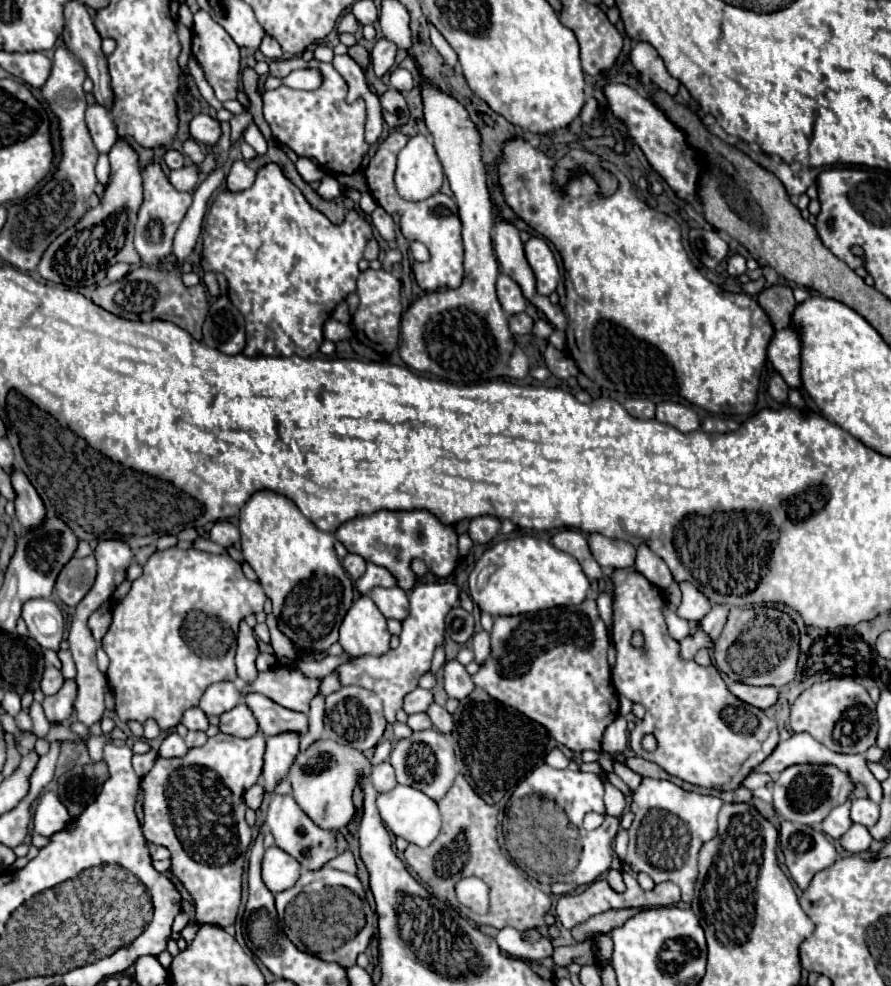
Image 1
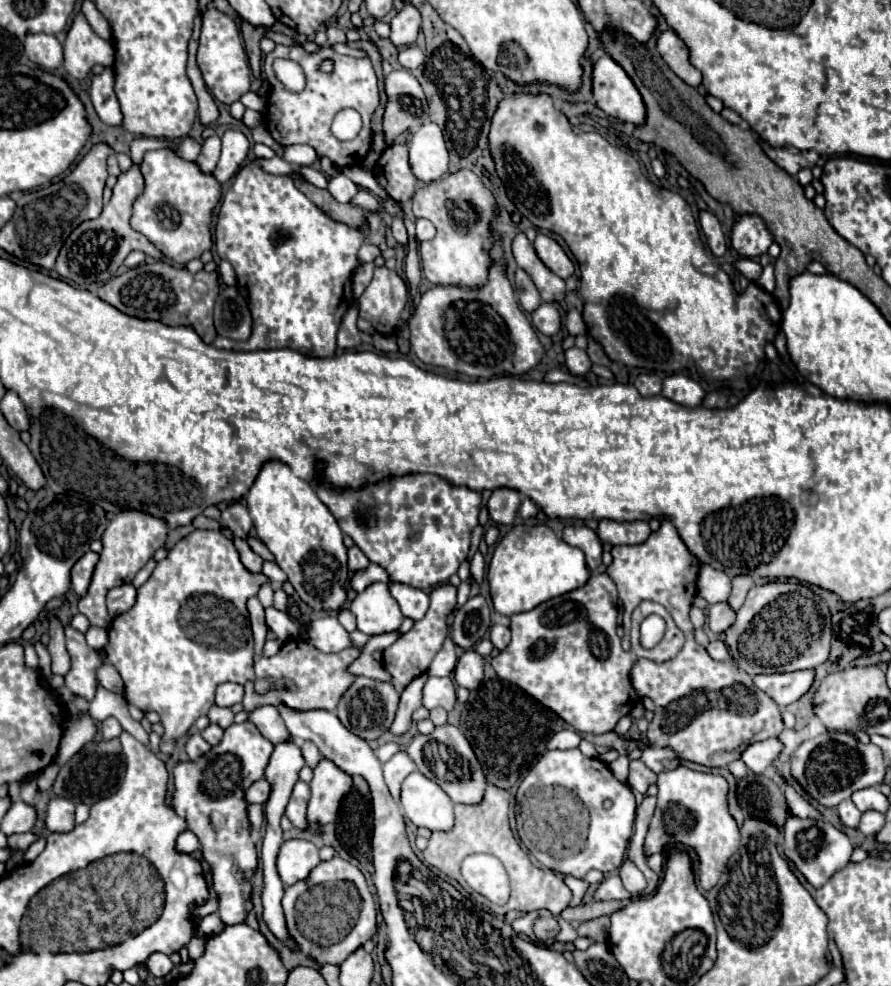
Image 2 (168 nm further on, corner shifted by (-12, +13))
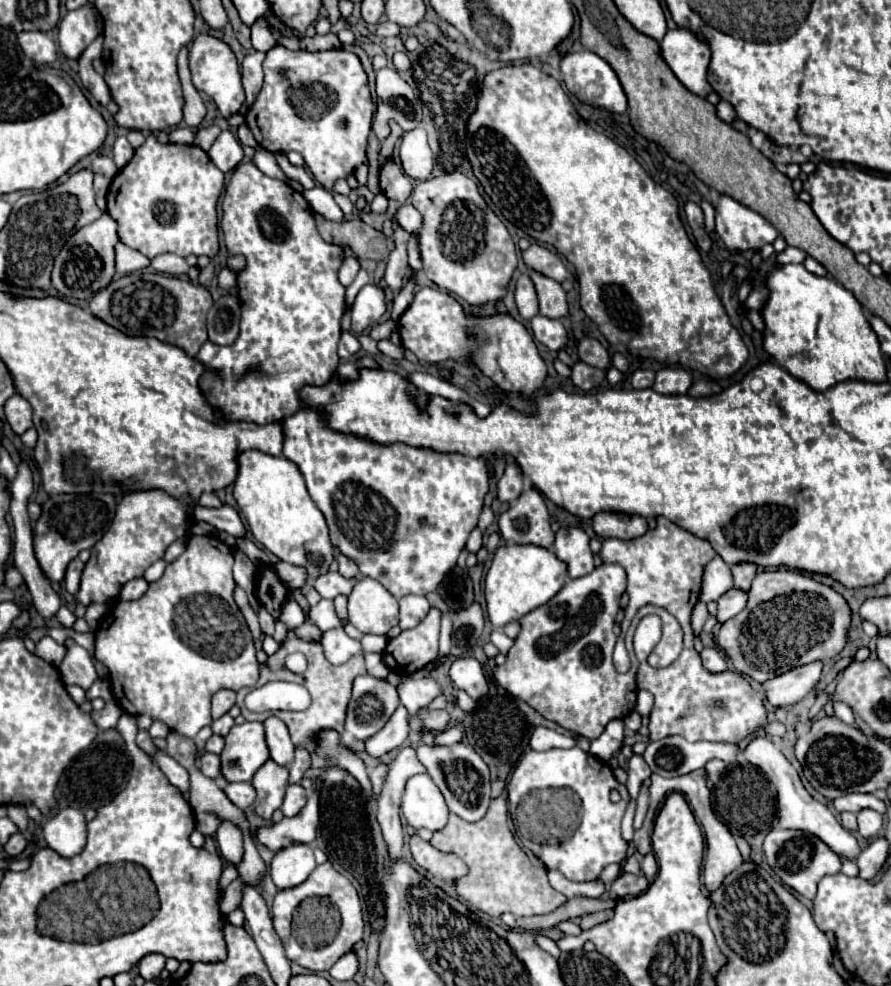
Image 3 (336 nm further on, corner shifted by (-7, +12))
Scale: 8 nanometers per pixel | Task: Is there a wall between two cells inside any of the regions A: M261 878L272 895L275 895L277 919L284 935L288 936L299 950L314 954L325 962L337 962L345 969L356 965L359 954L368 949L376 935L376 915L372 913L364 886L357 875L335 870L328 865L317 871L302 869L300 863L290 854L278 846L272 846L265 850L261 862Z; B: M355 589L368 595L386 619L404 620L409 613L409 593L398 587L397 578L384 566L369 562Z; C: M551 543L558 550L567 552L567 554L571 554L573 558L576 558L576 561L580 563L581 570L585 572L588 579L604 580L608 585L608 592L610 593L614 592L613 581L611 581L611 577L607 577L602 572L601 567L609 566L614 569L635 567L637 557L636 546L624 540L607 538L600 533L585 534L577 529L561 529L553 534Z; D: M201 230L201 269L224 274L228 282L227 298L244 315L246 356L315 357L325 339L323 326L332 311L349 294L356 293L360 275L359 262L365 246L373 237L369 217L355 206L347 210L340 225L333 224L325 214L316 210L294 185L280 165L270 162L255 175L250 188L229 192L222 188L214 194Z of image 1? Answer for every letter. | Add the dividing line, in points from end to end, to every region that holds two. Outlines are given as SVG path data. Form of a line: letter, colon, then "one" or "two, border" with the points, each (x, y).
A: two, border (303, 869), (297, 880), (290, 887), (283, 889), (275, 895)
B: two, border (396, 585), (388, 587), (375, 585), (367, 594)
C: two, border (587, 534), (586, 538), (589, 549), (593, 558), (601, 566)
D: one

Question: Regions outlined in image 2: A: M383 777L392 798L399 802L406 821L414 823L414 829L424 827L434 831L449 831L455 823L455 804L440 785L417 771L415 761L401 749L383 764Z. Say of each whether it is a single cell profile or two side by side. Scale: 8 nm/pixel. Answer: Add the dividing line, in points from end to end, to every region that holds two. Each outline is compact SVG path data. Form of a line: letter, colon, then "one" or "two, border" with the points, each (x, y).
A: two, border (416, 770), (401, 783), (399, 801)

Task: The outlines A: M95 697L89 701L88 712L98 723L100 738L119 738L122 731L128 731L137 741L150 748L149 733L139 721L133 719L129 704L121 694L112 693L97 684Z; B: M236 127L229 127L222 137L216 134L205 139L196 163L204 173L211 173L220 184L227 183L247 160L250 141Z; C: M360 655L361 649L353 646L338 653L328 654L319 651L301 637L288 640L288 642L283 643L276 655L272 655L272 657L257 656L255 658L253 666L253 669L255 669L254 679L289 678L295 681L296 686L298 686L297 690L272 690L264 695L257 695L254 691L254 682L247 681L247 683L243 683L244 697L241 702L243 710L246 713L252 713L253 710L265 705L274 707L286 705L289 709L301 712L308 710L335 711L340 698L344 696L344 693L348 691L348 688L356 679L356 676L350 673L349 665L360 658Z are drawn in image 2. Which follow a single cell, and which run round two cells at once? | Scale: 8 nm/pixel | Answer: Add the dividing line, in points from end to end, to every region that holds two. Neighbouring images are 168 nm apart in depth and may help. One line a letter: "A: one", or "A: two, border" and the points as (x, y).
A: two, border (98, 723), (108, 716), (113, 716), (123, 730)
B: two, border (221, 138), (220, 153), (211, 173)
C: one

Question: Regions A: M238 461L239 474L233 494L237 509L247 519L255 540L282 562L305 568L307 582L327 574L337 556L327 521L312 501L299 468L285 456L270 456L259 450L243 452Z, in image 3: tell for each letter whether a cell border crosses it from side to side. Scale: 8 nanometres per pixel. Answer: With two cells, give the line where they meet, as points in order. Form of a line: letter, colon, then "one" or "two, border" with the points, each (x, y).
A: one

